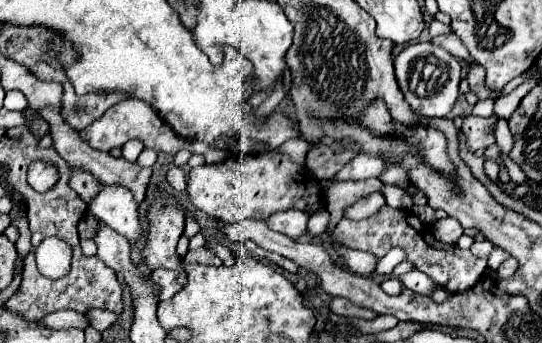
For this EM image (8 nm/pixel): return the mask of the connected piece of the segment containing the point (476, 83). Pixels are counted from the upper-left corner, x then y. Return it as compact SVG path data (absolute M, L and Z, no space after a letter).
M471 65L469 69L469 85L471 85L471 91L479 97L479 99L495 99L495 93L487 89L485 85L485 71L481 65Z

